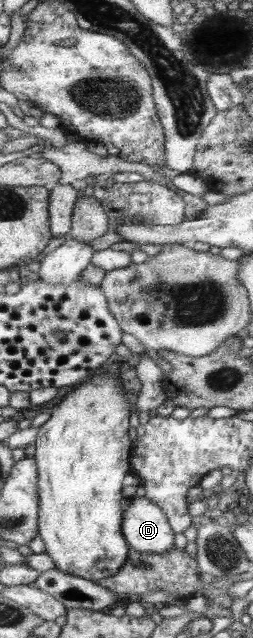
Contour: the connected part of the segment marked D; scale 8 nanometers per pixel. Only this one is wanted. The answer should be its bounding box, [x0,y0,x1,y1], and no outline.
[122,495,175,553]

